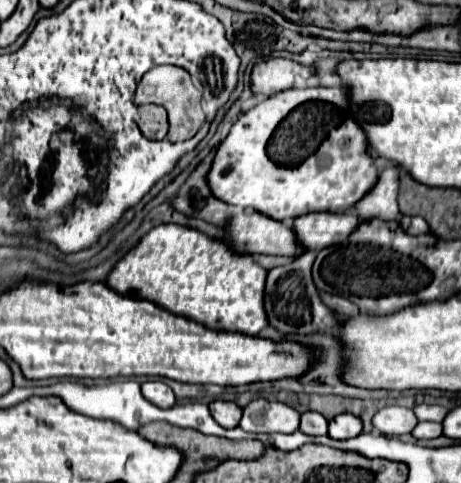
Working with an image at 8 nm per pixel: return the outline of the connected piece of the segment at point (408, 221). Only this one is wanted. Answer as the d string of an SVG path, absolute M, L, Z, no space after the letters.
M402 217L402 227L406 233L412 233L412 235L428 233L428 225L424 223L422 217Z

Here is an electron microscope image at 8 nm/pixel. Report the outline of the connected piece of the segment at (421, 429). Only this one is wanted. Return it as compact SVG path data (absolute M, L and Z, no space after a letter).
M418 423L412 431L412 437L416 439L434 439L442 435L442 425L440 423Z

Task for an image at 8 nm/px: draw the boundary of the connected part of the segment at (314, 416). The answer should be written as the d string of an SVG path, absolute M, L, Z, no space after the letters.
M306 411L300 417L300 431L306 435L326 435L328 433L328 421L324 415L316 411Z

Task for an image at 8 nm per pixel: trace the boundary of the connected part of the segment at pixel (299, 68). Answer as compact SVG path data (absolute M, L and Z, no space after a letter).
M270 59L258 61L252 69L252 91L254 95L268 95L270 91L284 91L290 89L296 75L310 77L314 67L300 65L290 59Z

